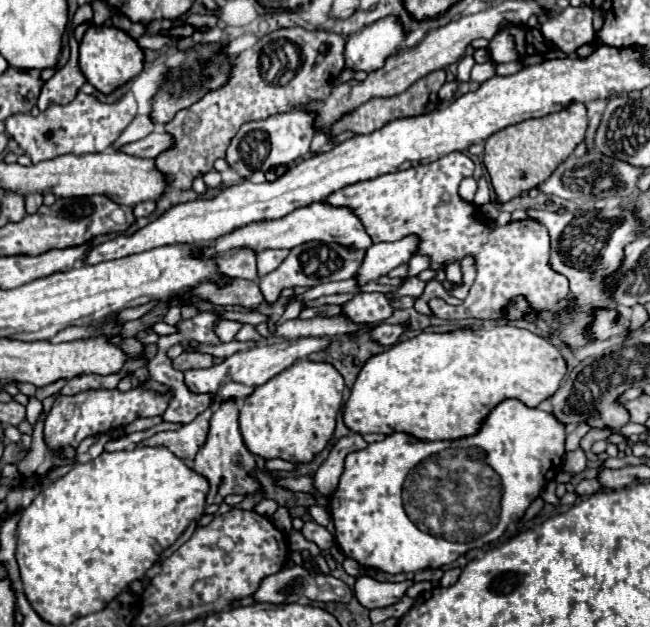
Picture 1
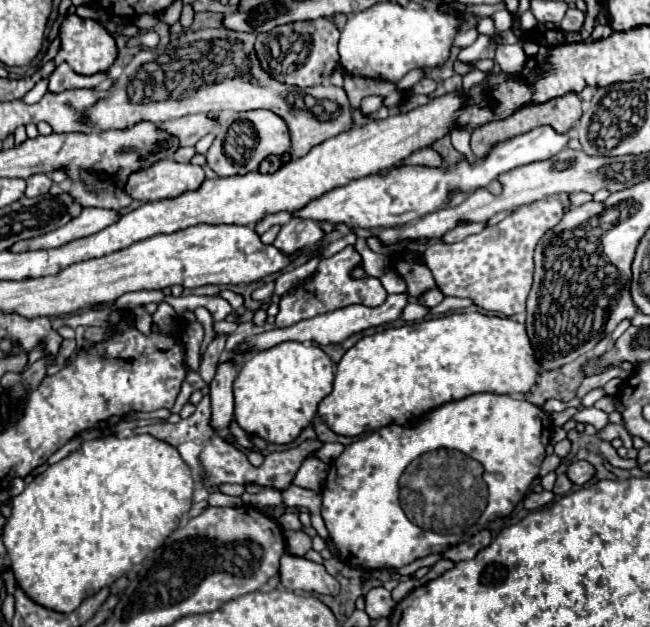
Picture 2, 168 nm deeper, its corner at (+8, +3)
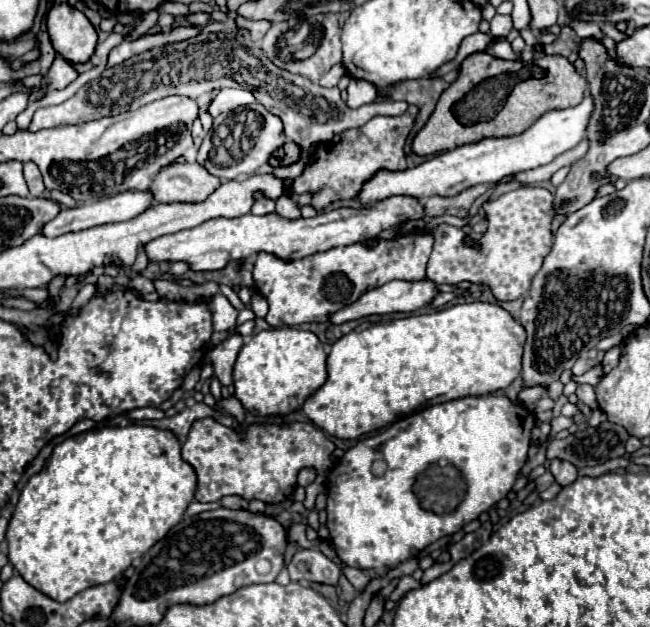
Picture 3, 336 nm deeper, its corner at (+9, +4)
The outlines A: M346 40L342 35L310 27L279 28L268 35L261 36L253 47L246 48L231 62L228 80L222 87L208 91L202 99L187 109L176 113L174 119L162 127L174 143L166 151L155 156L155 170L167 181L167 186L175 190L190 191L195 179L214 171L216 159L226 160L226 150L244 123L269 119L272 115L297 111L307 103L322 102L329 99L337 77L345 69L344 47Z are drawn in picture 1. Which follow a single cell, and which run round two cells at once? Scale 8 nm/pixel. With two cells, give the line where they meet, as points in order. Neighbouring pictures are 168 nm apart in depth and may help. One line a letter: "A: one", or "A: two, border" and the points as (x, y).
A: one

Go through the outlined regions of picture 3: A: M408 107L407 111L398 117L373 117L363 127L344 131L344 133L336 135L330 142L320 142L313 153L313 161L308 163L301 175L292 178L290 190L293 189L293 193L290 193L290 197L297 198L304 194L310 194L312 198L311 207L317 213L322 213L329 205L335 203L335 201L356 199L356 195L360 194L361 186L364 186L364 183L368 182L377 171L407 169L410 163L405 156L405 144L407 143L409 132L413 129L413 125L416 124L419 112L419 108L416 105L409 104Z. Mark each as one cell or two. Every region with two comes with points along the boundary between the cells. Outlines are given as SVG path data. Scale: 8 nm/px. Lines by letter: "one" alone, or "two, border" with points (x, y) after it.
A: one

